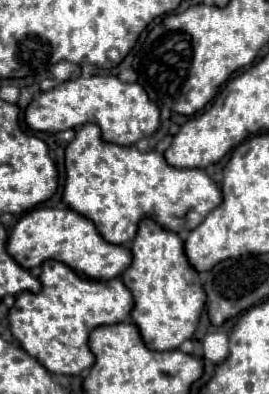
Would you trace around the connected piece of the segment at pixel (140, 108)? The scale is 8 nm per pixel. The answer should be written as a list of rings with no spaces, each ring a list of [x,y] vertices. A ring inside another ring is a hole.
[[[94,75],[94,77],[88,77],[88,79],[78,77],[74,81],[68,81],[64,85],[54,87],[52,91],[42,93],[38,99],[34,99],[28,105],[26,123],[34,131],[48,131],[48,133],[58,133],[58,131],[66,131],[66,129],[76,129],[76,127],[86,125],[86,123],[96,123],[102,129],[104,141],[116,143],[116,145],[134,145],[142,137],[148,137],[158,129],[158,125],[160,125],[160,107],[154,101],[148,99],[144,87],[138,85],[138,83],[124,83],[114,75]]]

